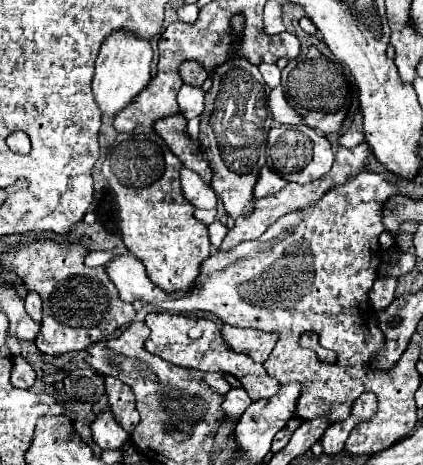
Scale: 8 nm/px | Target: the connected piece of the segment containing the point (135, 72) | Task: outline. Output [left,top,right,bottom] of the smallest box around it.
[93,29,153,117]

